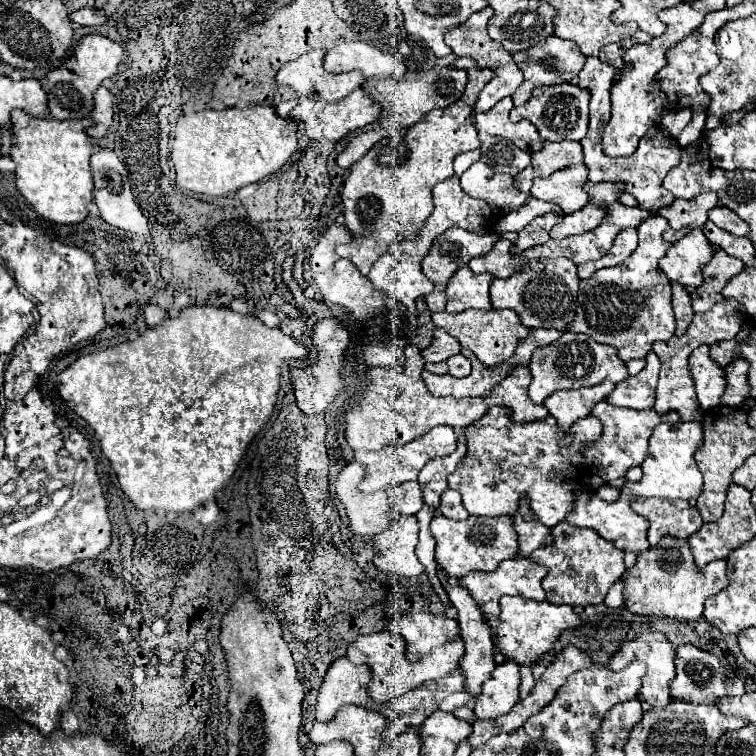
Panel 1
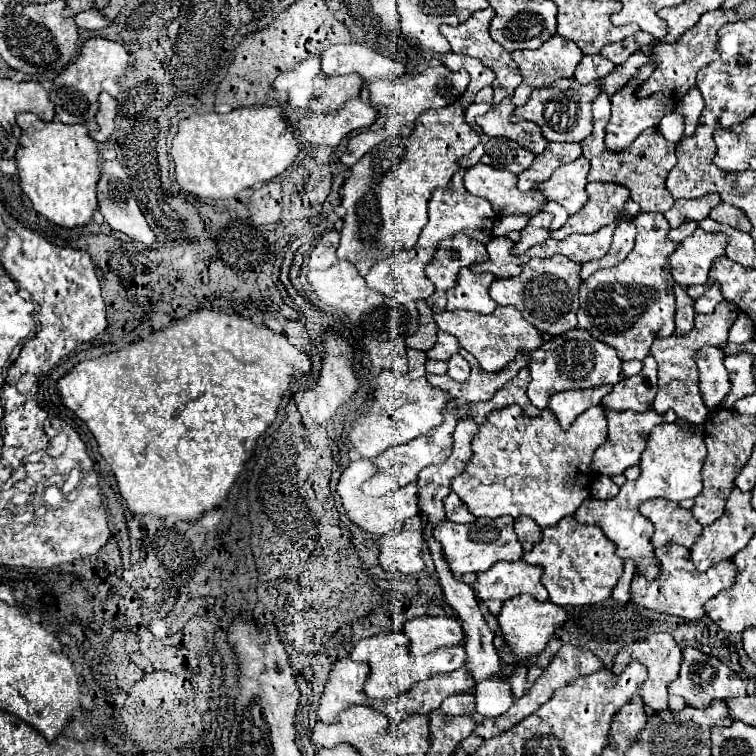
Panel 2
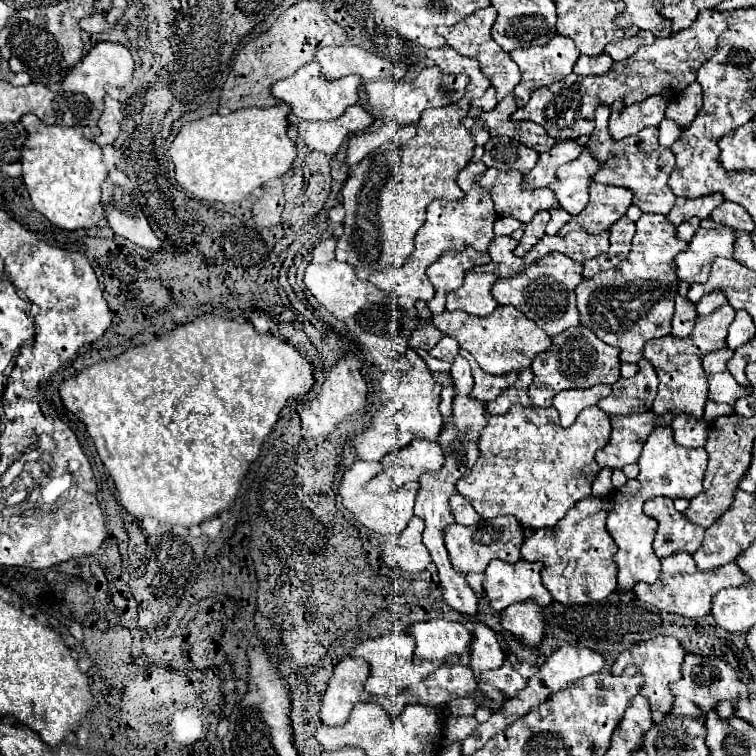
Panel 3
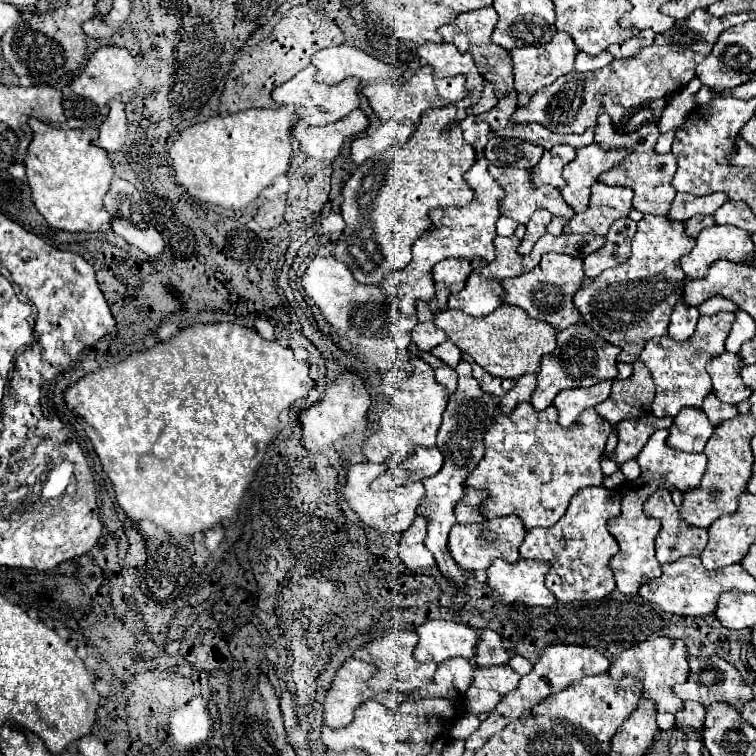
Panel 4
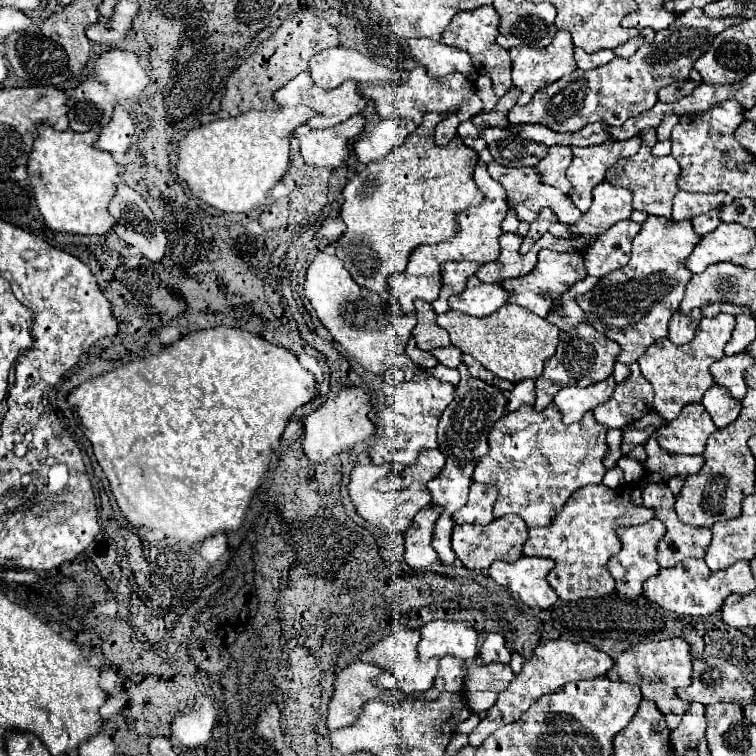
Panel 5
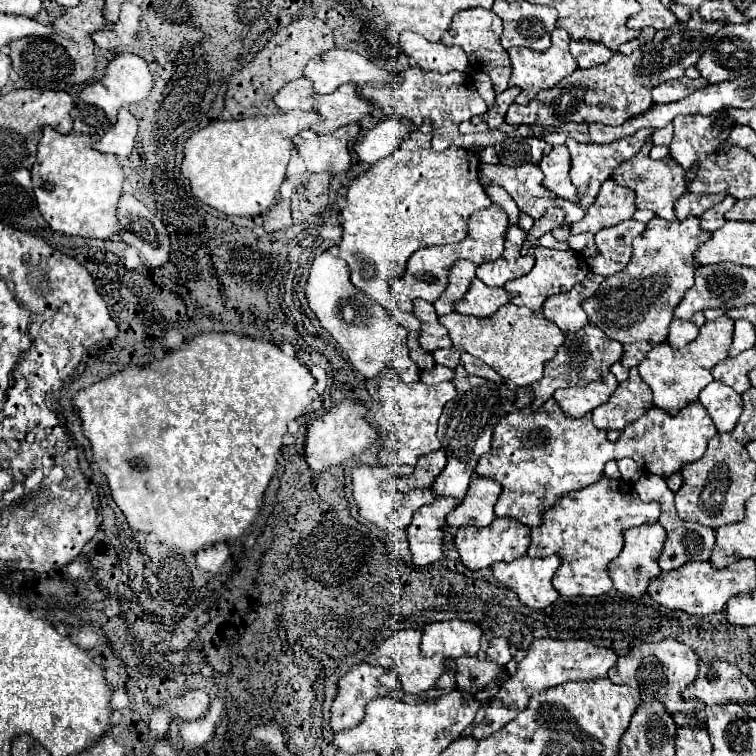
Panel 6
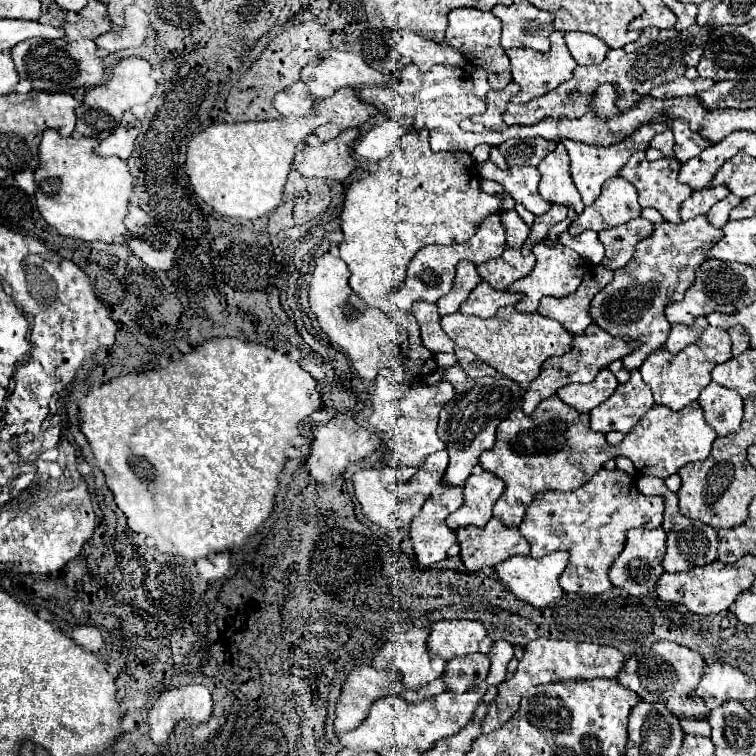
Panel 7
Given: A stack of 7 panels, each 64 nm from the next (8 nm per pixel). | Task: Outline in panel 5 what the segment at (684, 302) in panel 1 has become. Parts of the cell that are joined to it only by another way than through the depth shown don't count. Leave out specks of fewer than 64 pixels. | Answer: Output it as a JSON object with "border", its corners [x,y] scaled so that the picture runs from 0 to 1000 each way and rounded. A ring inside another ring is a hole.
{"border":[[[894,413],[889,418],[884,434],[886,434],[886,442],[884,442],[886,452],[892,452],[897,458],[910,455],[921,442],[921,426],[913,418],[899,418],[899,413]]]}

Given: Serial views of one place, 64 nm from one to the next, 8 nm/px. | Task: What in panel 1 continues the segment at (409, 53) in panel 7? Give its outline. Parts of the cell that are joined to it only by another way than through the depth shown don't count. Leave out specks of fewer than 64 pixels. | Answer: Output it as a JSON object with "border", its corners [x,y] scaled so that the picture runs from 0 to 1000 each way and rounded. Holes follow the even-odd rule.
{"border":[[[607,75],[601,89],[619,94],[614,127],[587,146],[569,146],[561,159],[540,169],[540,177],[503,185],[503,190],[463,222],[463,233],[455,238],[455,299],[466,310],[466,320],[447,325],[444,333],[450,341],[463,344],[479,362],[489,360],[495,344],[508,339],[519,320],[534,315],[550,317],[571,280],[571,249],[601,230],[598,214],[606,204],[635,193],[622,148],[651,95],[632,90],[622,75]]]}

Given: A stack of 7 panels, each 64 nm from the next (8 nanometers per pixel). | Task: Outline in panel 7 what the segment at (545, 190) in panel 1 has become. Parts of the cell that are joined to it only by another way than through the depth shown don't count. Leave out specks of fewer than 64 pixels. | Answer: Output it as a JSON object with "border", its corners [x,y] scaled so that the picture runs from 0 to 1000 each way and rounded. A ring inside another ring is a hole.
{"border":[[[873,161],[873,164],[852,164],[852,167],[847,167],[836,180],[831,180],[828,185],[823,185],[820,190],[807,193],[807,196],[775,193],[775,190],[767,190],[767,188],[762,188],[762,185],[743,185],[746,193],[749,193],[749,198],[751,198],[754,214],[757,214],[757,217],[754,217],[757,238],[759,238],[759,243],[762,243],[767,259],[770,259],[770,267],[772,267],[775,272],[780,272],[780,270],[794,259],[796,243],[799,243],[804,235],[817,233],[820,222],[831,214],[833,206],[836,206],[839,201],[854,198],[854,196],[860,193],[860,185],[862,185],[868,177],[878,175],[881,169],[884,169],[884,164],[876,164],[876,161]]]}

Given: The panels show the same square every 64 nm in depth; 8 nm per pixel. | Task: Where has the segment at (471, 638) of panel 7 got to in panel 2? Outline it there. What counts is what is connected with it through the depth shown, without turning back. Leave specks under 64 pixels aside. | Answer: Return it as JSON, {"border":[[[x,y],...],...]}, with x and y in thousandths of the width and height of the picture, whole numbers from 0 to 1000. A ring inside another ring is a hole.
{"border":[[[558,815],[540,820],[532,836],[542,844],[542,862],[563,868],[587,854],[608,854],[614,833],[601,817]]]}

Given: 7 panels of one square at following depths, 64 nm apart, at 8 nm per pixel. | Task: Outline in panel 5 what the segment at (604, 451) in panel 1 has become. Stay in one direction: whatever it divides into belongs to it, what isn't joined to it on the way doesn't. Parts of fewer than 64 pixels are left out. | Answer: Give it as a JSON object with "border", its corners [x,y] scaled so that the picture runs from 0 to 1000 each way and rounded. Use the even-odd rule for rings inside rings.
{"border":[[[833,566],[833,569],[828,569],[825,582],[823,582],[823,601],[831,601],[847,585],[854,585],[862,571],[865,571],[865,566],[857,566],[857,569],[839,569],[839,566]]]}

